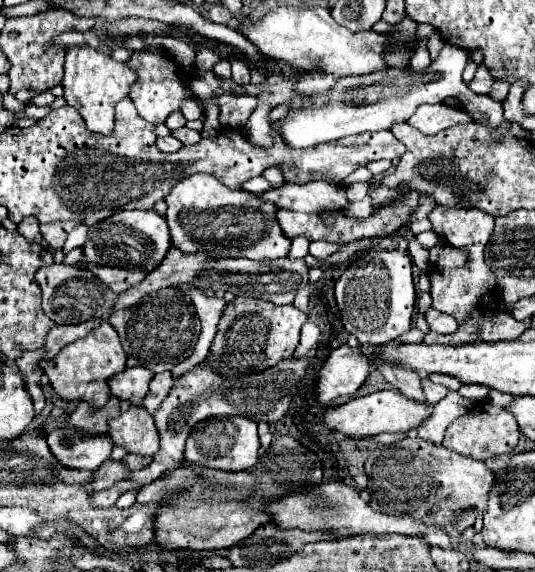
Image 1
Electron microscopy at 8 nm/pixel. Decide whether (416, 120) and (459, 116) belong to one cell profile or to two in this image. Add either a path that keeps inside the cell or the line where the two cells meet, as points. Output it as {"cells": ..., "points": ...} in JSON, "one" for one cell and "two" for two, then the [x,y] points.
{"cells":"one","points":[[421,123]]}

